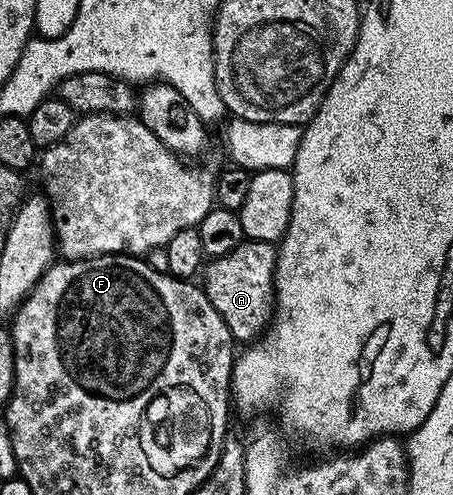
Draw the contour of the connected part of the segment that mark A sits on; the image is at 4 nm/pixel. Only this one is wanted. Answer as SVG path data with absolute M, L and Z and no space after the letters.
M244 240L233 251L213 258L203 267L202 289L214 304L218 316L226 320L237 343L251 344L268 329L274 313L274 287L276 284L277 243Z

